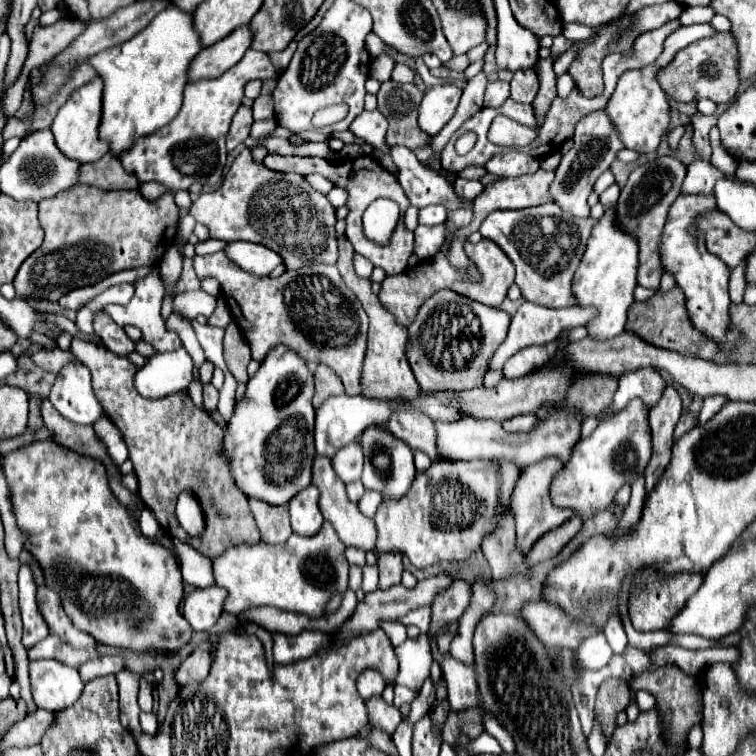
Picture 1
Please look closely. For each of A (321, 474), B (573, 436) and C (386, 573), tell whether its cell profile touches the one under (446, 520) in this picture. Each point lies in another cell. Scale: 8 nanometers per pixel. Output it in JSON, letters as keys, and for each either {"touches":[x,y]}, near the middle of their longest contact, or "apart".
{"A":{"touches":[376,533]},"B":{"touches":[484,458]},"C":{"touches":[390,550]}}

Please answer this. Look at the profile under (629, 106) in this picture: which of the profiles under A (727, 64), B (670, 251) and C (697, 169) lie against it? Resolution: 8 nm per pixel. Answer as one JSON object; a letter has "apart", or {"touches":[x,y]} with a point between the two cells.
{"A":{"touches":[674,57]},"B":"apart","C":"apart"}

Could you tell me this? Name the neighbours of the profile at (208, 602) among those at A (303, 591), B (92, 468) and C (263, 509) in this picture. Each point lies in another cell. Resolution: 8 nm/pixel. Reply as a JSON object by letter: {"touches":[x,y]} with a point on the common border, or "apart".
{"A":{"touches":[226,593]},"B":{"touches":[183,615]},"C":"apart"}

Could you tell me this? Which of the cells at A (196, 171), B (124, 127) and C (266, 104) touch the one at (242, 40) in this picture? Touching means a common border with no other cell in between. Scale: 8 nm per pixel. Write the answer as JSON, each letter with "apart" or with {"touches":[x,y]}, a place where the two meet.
{"A":{"touches":[223,73]},"B":{"touches":[191,62]},"C":"apart"}

